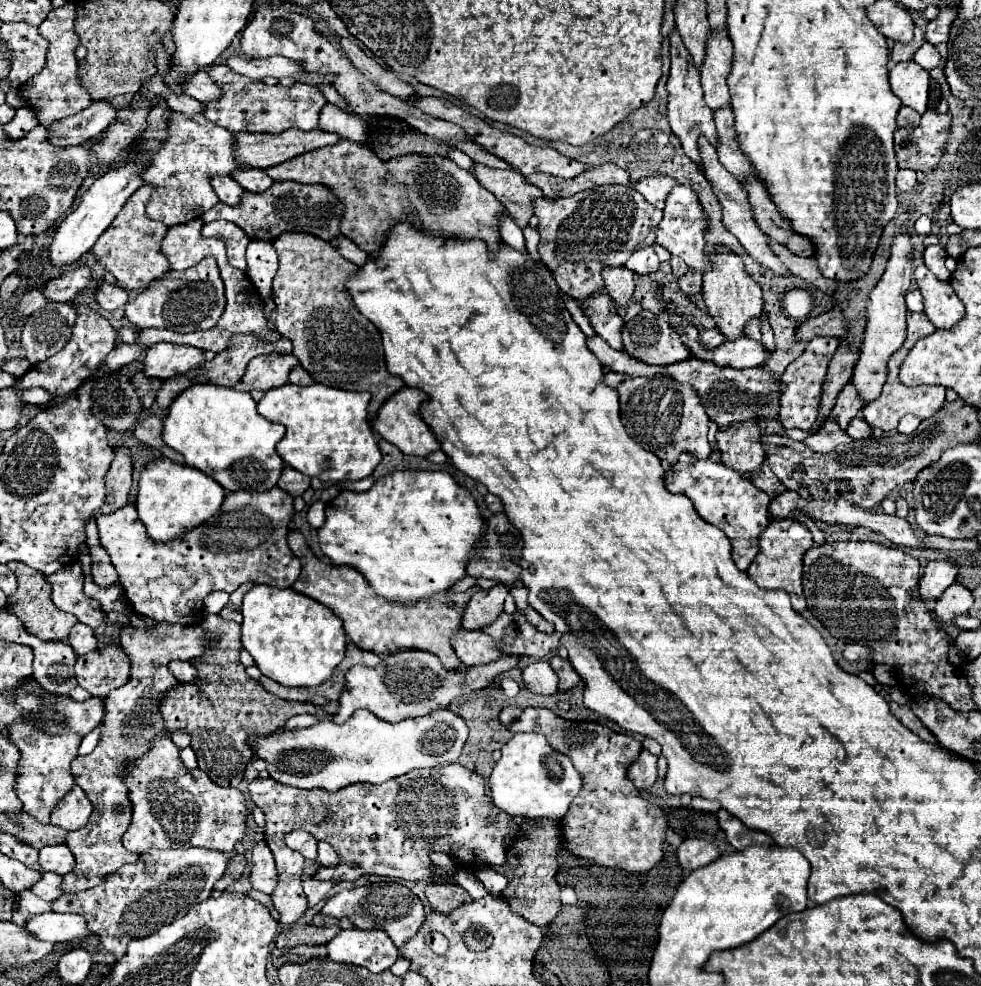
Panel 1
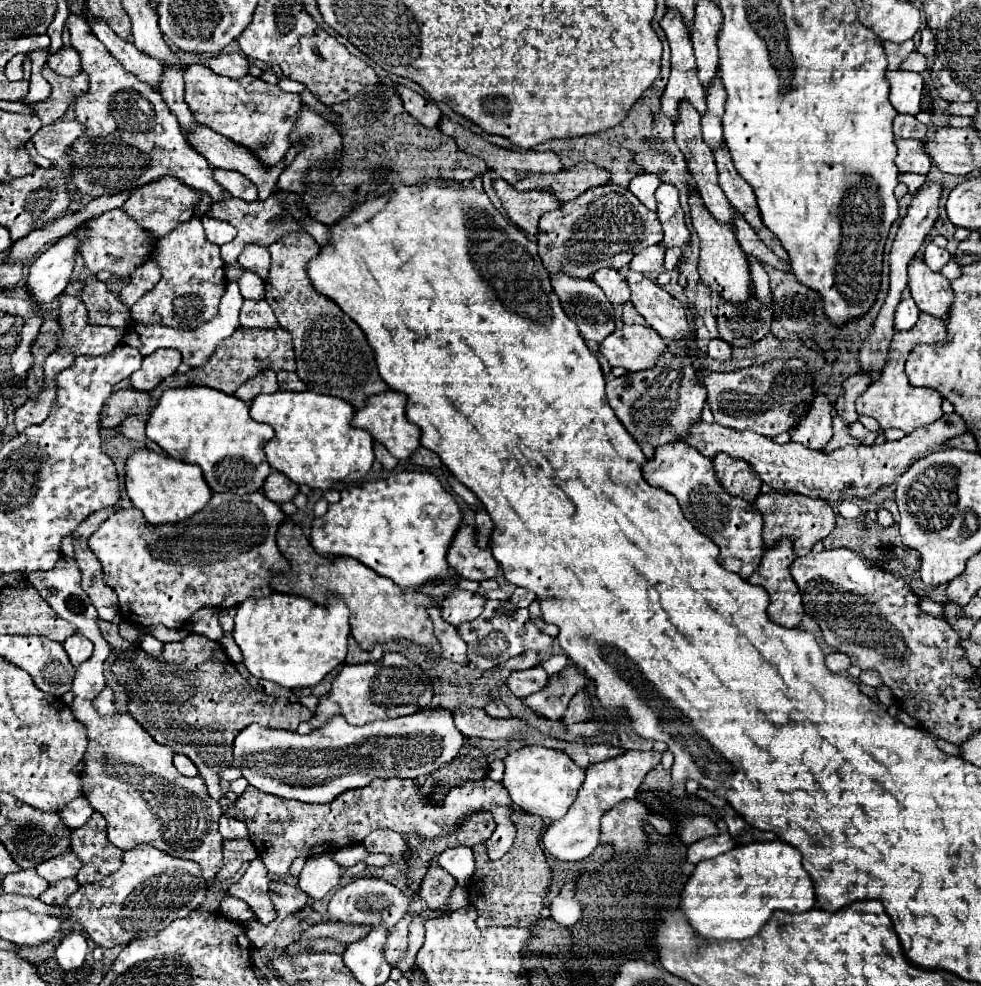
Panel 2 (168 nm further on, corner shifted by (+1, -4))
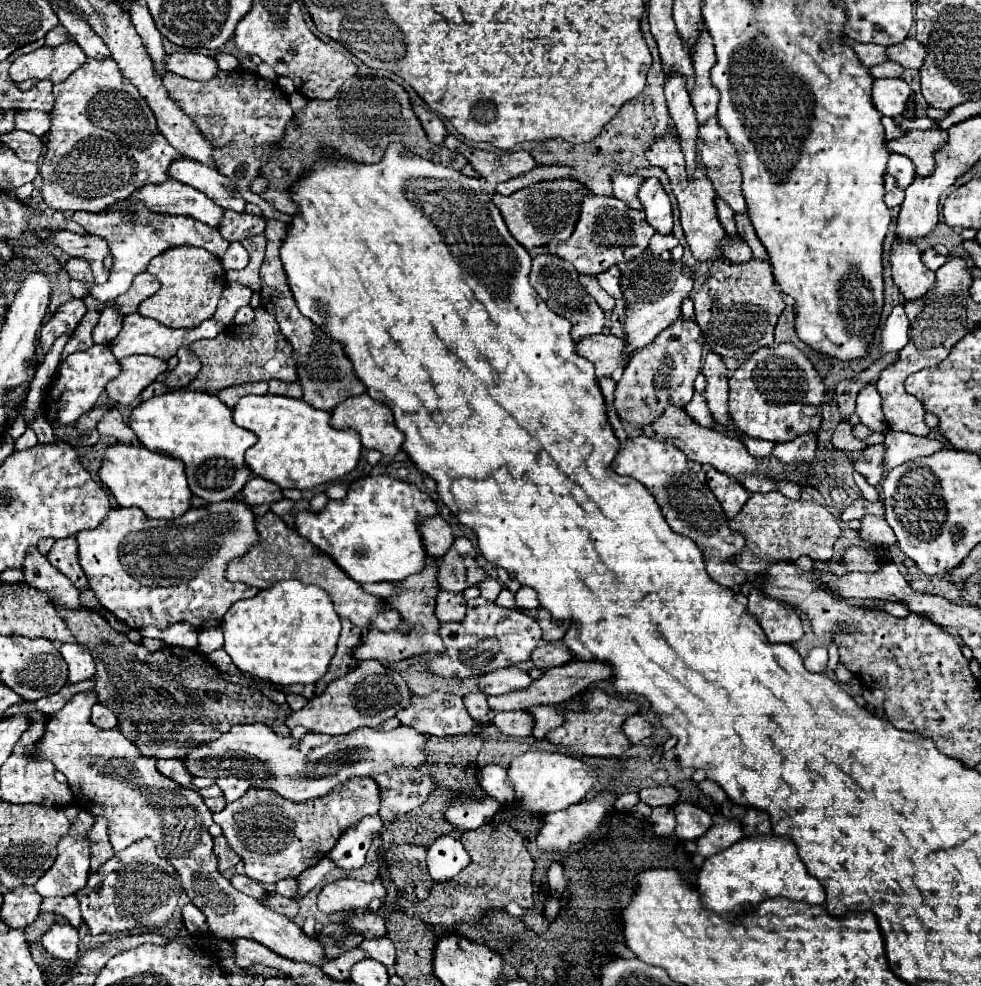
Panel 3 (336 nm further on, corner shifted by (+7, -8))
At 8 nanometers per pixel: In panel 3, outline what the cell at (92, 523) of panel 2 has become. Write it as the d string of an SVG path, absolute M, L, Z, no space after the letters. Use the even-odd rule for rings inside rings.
M75 536L57 540L55 546L51 548L51 552L47 554L47 558L49 558L49 562L53 562L53 566L57 566L75 584L77 590L81 590L81 592L89 590L87 576L85 576L85 572L83 572L83 568L79 564Z

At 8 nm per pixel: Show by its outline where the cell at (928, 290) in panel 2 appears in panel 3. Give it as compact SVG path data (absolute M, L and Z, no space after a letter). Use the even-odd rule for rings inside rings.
M897 242L893 244L891 254L893 282L899 286L901 294L907 300L923 298L935 286L935 272L929 272L921 262L921 252L913 242Z

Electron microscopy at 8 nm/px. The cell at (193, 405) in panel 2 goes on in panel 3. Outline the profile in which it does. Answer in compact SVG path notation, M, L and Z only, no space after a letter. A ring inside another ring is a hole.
M173 390L155 396L133 408L129 426L145 448L183 460L191 492L207 502L235 498L251 478L251 470L245 462L245 450L257 442L257 436L239 428L233 422L231 408L227 408L215 394Z

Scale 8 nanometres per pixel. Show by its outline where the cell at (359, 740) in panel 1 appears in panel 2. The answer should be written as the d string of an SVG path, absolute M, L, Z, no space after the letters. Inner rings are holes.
M421 710L411 716L395 718L395 720L375 720L363 726L349 724L343 716L331 718L325 726L311 730L309 734L301 736L291 730L283 728L265 728L259 724L247 726L243 732L237 734L233 742L233 768L239 768L243 778L273 796L299 800L299 802L315 802L315 804L327 804L333 802L339 794L351 788L363 788L375 778L417 778L417 776L429 776L439 766L451 762L463 746L463 734L455 728L453 716L447 710Z

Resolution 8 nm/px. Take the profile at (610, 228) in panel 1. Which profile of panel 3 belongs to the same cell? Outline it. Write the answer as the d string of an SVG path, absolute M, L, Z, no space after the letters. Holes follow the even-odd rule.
M585 194L581 200L579 218L569 240L547 244L545 252L559 256L575 266L579 274L601 274L615 264L631 262L645 252L655 230L647 224L643 210L633 210L615 196Z

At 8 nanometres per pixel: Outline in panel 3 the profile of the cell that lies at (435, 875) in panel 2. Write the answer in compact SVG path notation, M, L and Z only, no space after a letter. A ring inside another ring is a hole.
M401 844L391 846L385 852L385 862L389 874L395 880L401 896L409 902L421 902L429 896L431 886L435 884L427 872L427 850L423 846Z

